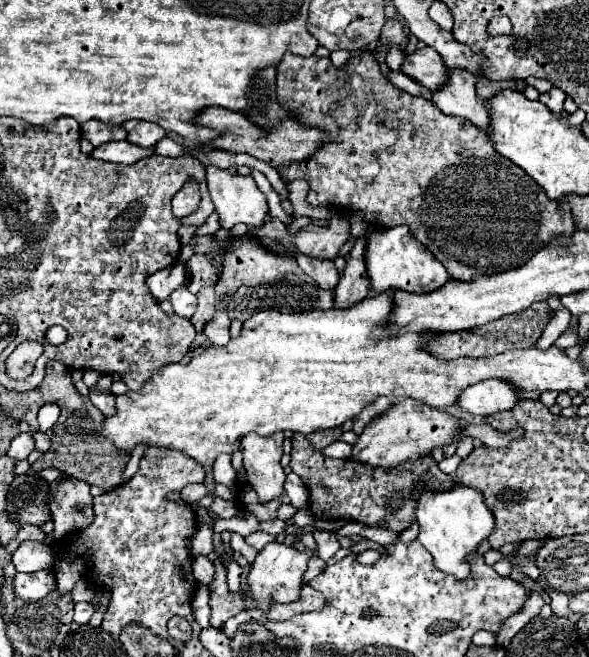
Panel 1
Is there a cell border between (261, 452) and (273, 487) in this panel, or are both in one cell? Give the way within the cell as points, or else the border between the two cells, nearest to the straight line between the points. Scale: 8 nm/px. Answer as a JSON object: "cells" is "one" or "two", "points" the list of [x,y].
{"cells":"one","points":[[265,470]]}

